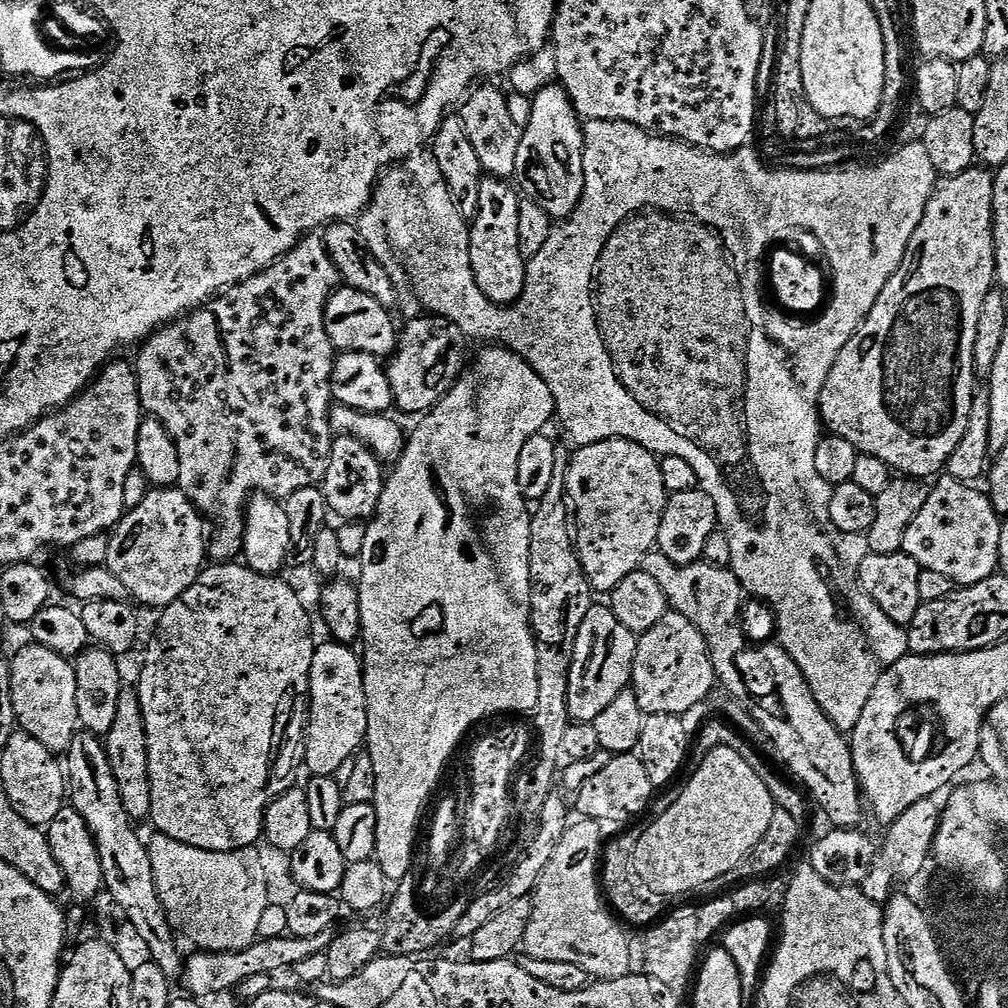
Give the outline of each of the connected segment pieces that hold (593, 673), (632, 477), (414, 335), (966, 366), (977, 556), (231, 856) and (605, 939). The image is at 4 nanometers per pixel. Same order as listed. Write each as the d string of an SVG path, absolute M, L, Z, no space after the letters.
M593 606L582 618L578 638L574 642L574 654L568 675L568 718L578 724L591 724L622 694L631 683L632 662L636 653L637 637L618 618L611 607Z
M603 440L597 444L586 444L575 449L571 453L568 462L568 473L564 479L564 490L566 499L570 505L571 515L574 517L574 539L576 542L576 553L580 555L580 561L584 567L584 572L588 575L588 582L592 585L597 593L604 592L610 594L616 588L618 582L622 578L626 578L626 574L637 571L641 567L642 559L645 553L651 551L656 544L656 535L660 529L660 515L664 513L666 503L666 493L662 486L662 470L660 469L660 461L653 453L647 452L640 444L636 444L633 440Z
M420 314L417 320L399 329L396 346L386 364L395 407L404 412L427 413L448 392L464 362L468 338L454 322L431 314Z
M971 166L960 174L940 176L937 179L936 187L928 193L922 205L916 228L908 239L908 249L904 251L898 270L886 282L882 294L878 294L870 314L861 322L859 330L838 354L820 395L820 419L827 427L828 424L832 427L829 429L835 435L846 438L846 442L854 442L854 446L863 455L882 458L882 462L891 466L893 473L904 478L935 477L943 473L950 454L954 454L954 446L958 446L958 442L962 442L962 434L966 434L966 422L970 418L972 397L977 387L975 384L978 383L974 366L974 334L978 334L978 310L982 310L986 294L993 291L996 278L996 247L992 241L993 179L993 173L980 166Z
M947 474L941 475L936 482L933 488L927 489L924 505L904 534L902 551L914 558L921 569L946 574L956 586L977 584L997 575L1002 520L991 499L981 489L980 493L979 487L958 482Z
M153 835L153 840L147 841L148 853L150 854L150 866L154 870L154 882L156 889L160 895L160 901L164 907L164 912L168 916L168 922L173 929L185 932L192 940L197 940L201 949L209 952L241 952L247 948L249 944L256 943L260 936L259 922L263 919L265 912L269 909L267 900L267 880L264 878L262 866L259 865L257 853L252 850L241 850L238 852L211 852L210 850L202 850L194 846L186 846L182 842L178 842L169 836Z
M583 818L569 823L548 865L531 894L532 913L526 926L523 951L546 962L571 962L596 980L617 980L629 975L629 933L610 911L602 895L598 869L606 844L605 825Z

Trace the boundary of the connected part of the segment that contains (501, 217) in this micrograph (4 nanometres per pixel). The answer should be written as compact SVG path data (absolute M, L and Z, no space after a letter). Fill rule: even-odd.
M481 179L476 211L470 220L472 229L468 232L468 244L466 243L466 263L472 269L476 285L482 294L486 294L486 298L505 306L515 304L524 289L526 257L520 252L518 238L520 202L517 189L507 179Z

